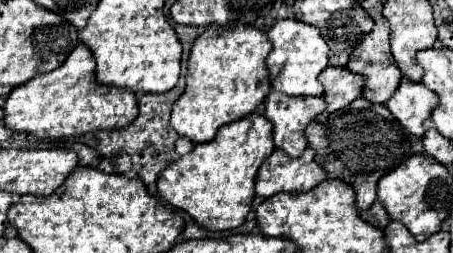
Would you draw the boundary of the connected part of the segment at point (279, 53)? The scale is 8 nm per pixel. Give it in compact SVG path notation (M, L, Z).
M282 19L276 21L274 27L268 31L268 39L272 41L272 51L266 63L270 69L272 89L286 95L324 95L318 75L328 67L330 49L322 39L320 29L314 25L306 25L298 19Z

